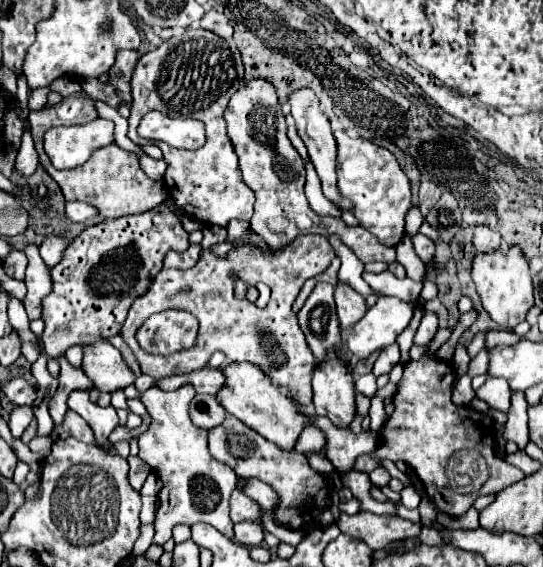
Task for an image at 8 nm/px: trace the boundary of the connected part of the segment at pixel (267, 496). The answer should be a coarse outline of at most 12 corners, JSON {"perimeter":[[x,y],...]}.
{"perimeter":[[255,478],[242,491],[261,507],[263,525],[275,525],[275,491]]}

